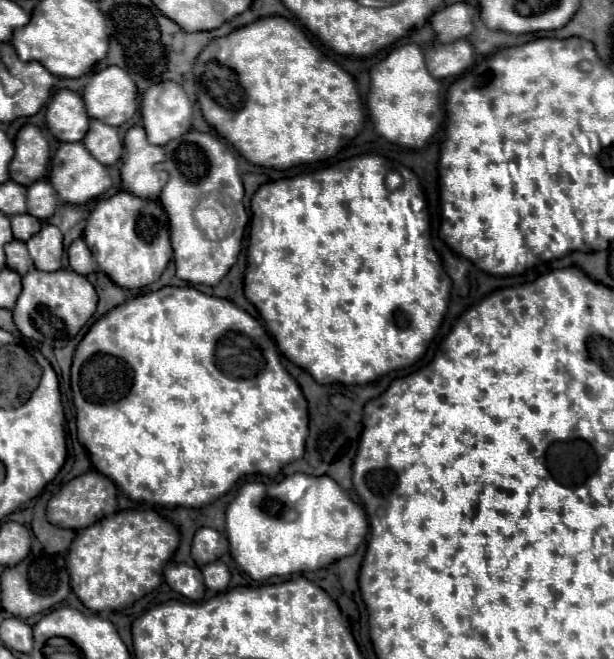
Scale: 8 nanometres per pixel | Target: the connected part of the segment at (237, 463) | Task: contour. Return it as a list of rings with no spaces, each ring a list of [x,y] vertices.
[[[165,286],[157,292],[147,292],[143,296],[131,298],[113,310],[109,310],[105,316],[101,316],[85,334],[85,338],[75,348],[73,366],[71,366],[71,390],[73,390],[73,402],[77,412],[77,434],[79,442],[89,450],[91,462],[97,472],[111,478],[131,500],[147,502],[155,506],[175,508],[175,506],[187,506],[187,508],[201,508],[225,492],[247,474],[267,474],[275,476],[281,466],[299,460],[305,452],[305,438],[307,438],[307,400],[295,382],[295,378],[281,366],[279,352],[271,336],[265,332],[265,328],[243,308],[235,306],[231,300],[207,296],[195,288],[175,288]]]

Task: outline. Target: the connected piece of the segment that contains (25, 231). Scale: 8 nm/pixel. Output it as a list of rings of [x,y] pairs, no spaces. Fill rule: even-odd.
[[[17,214],[11,218],[11,228],[17,240],[27,242],[33,234],[37,234],[37,230],[41,230],[41,220],[33,218],[31,214]]]

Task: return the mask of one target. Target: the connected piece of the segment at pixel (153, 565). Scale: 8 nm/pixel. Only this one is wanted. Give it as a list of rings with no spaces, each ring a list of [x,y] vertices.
[[[153,508],[125,510],[79,530],[67,556],[71,588],[93,612],[131,606],[161,584],[163,566],[179,546],[179,530]]]

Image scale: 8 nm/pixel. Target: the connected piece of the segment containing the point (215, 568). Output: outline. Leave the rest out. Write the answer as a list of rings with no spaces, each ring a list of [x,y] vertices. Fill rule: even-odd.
[[[219,560],[211,562],[203,568],[203,578],[205,578],[205,586],[215,592],[223,592],[229,586],[229,570]]]

